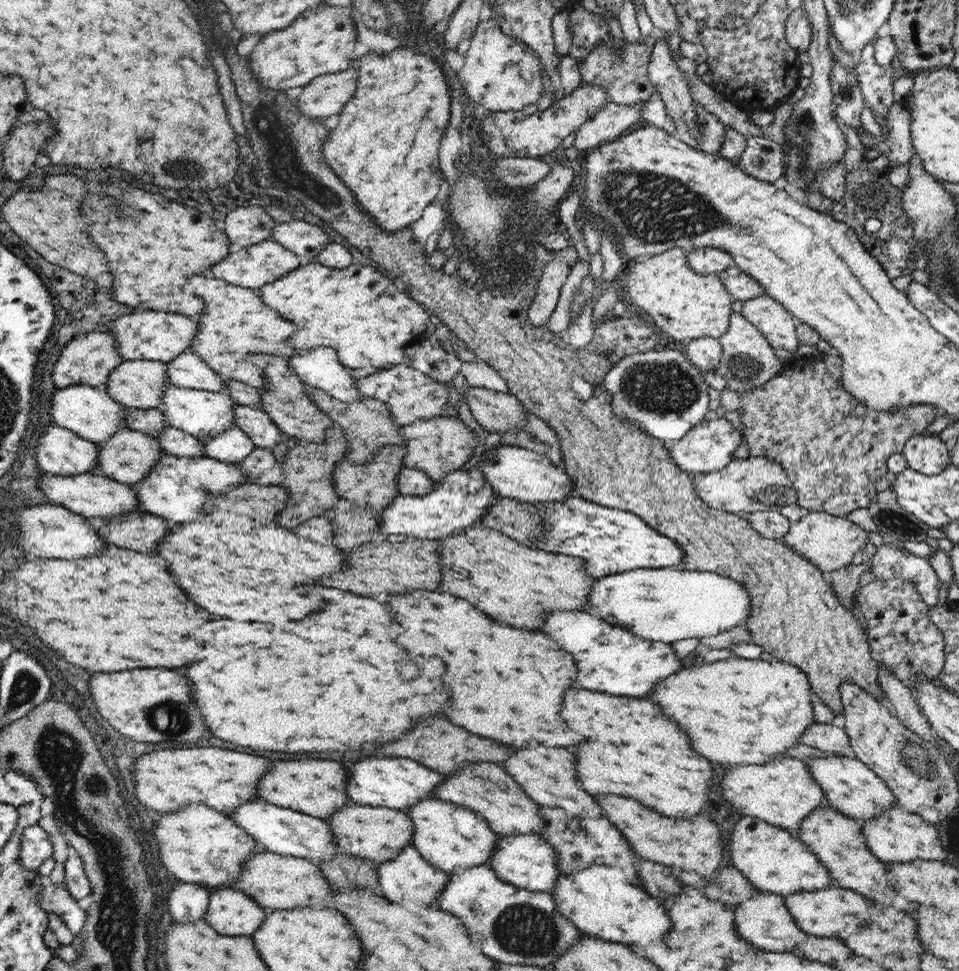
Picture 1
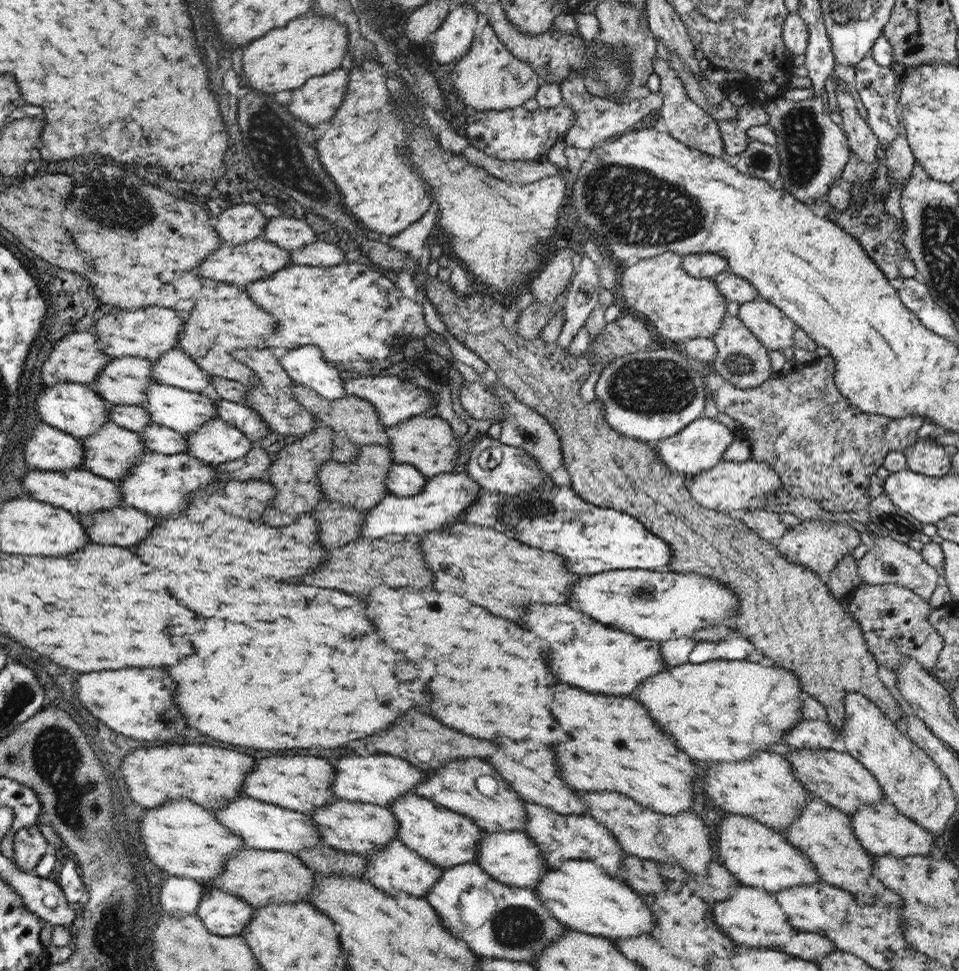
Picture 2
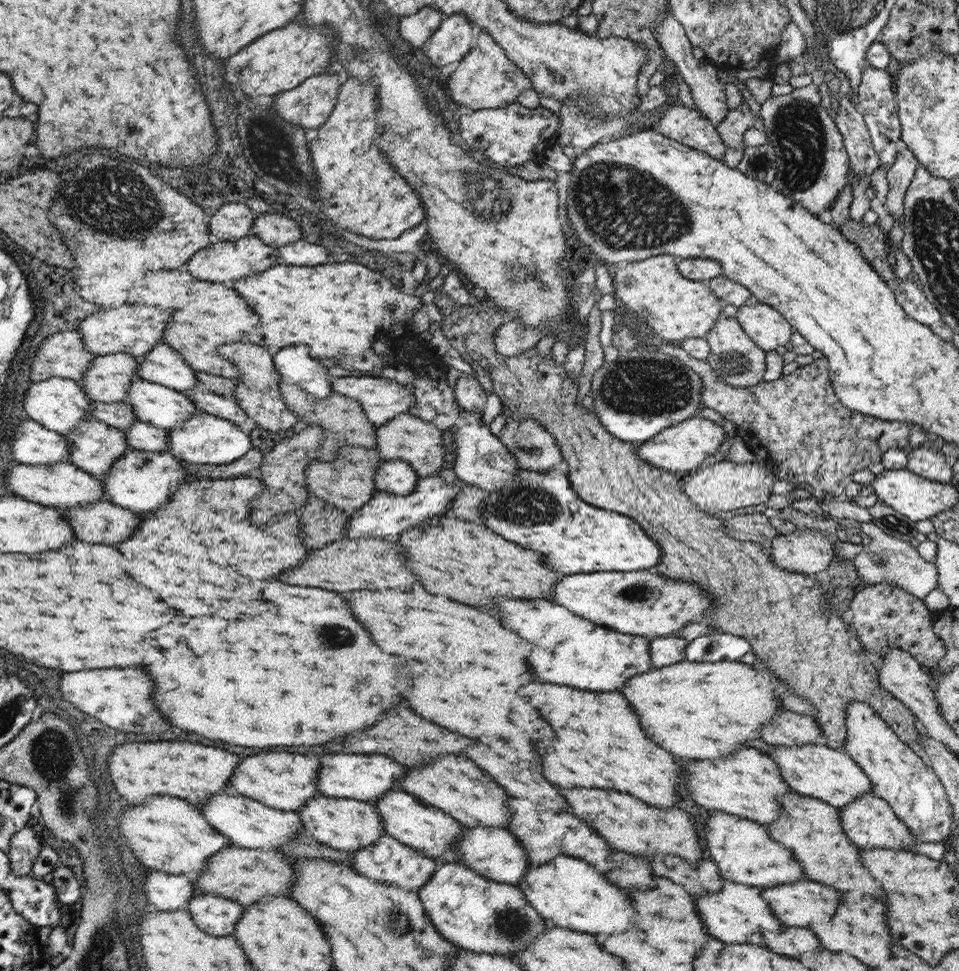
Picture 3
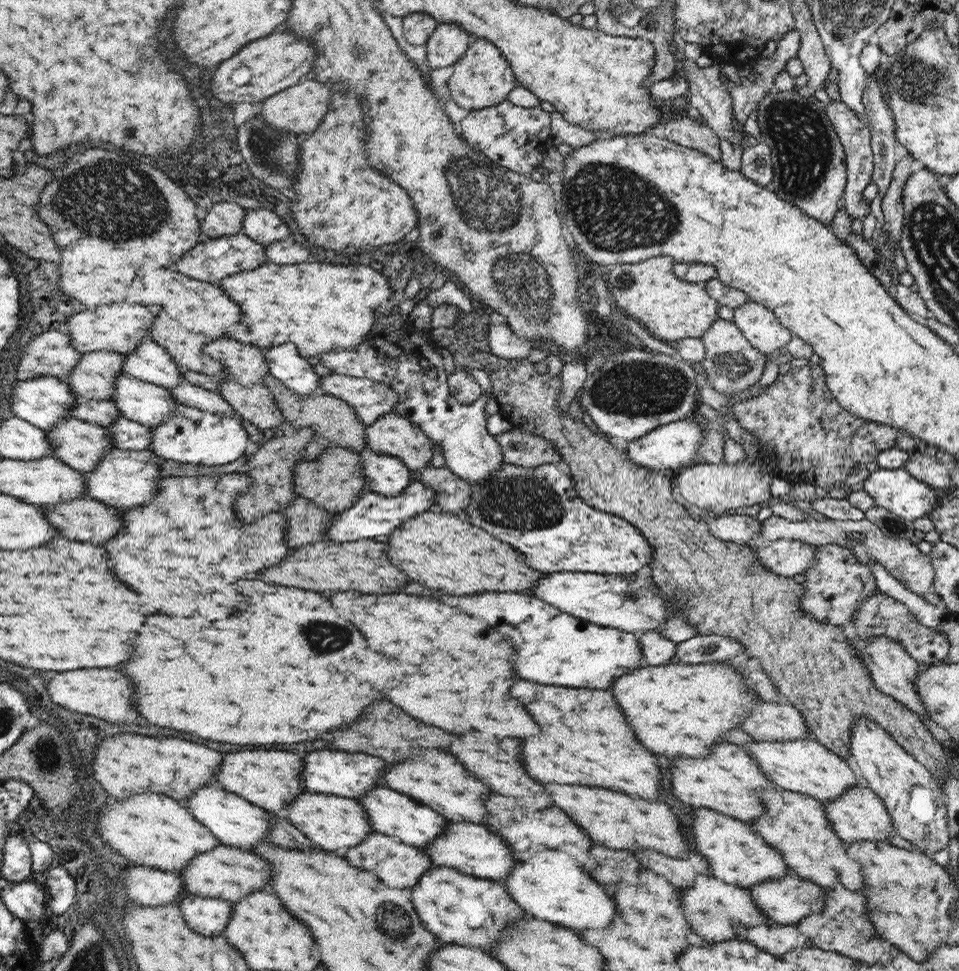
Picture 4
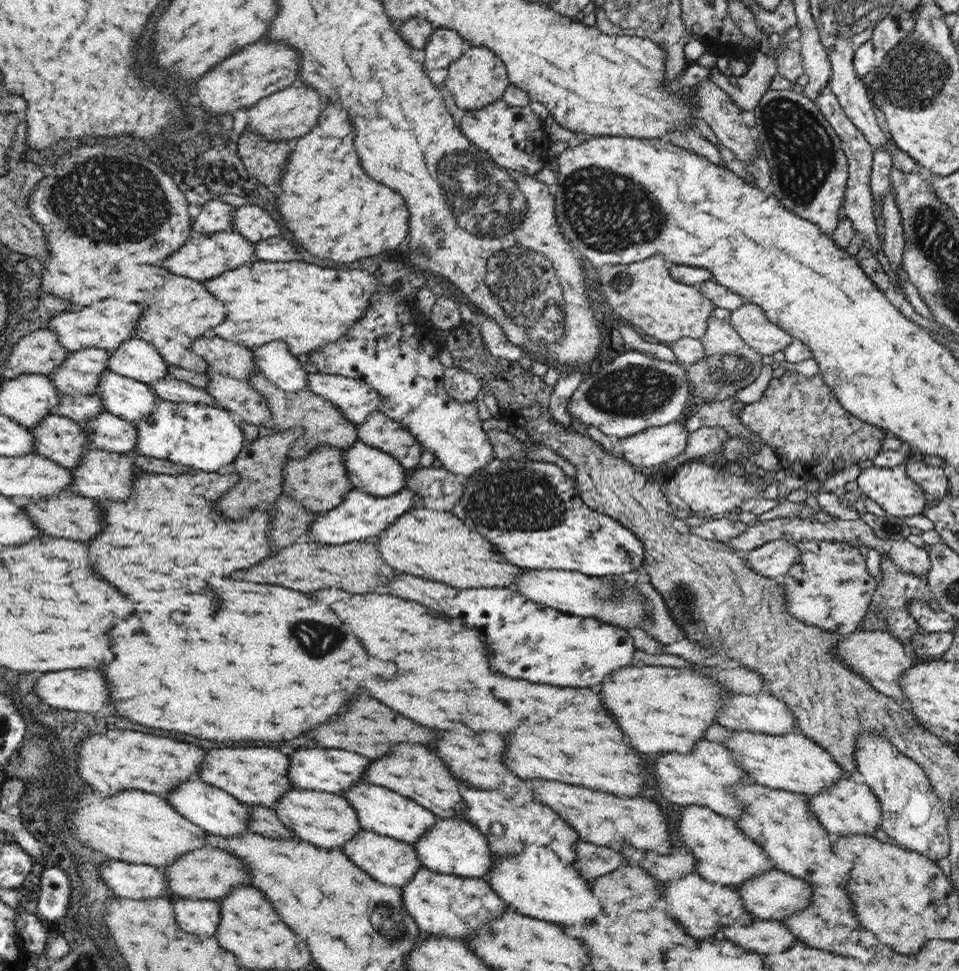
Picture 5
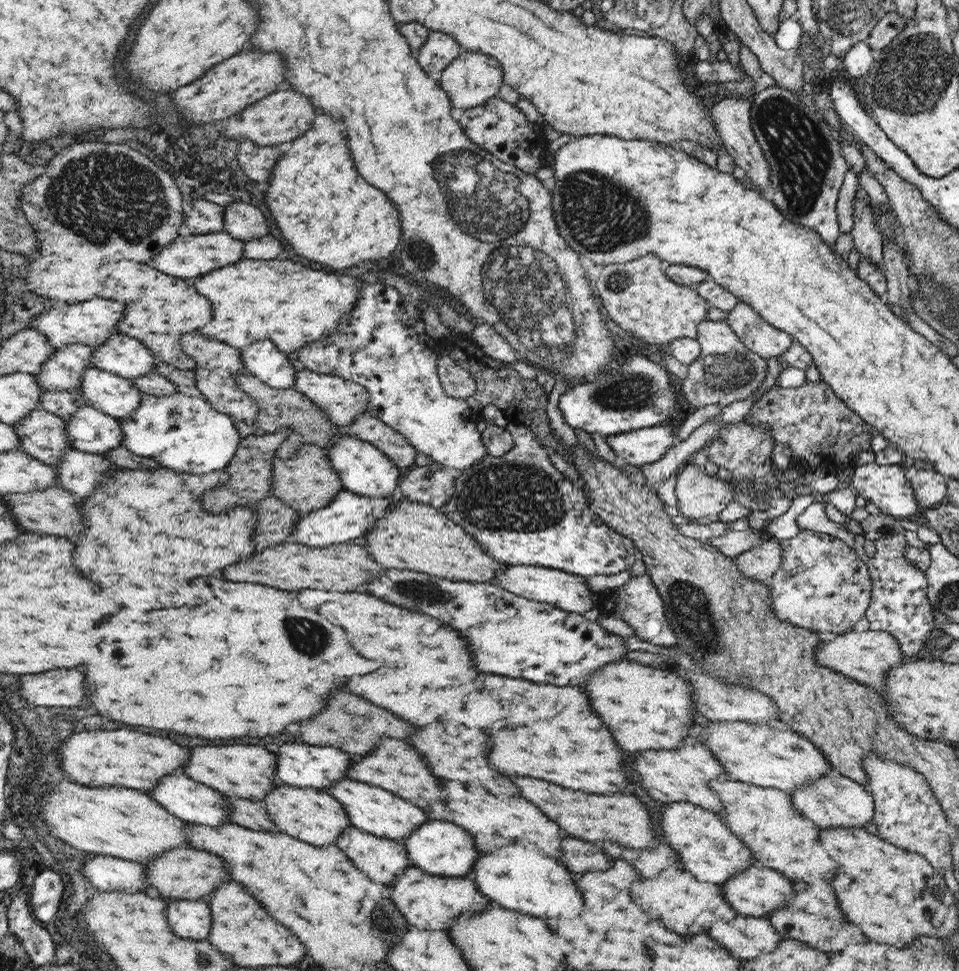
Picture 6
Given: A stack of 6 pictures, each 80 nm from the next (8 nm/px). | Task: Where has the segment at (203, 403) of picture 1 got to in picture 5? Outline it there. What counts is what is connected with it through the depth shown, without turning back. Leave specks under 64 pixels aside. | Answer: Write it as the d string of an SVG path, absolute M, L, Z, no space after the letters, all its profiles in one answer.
M110 370L99 376L94 396L102 400L106 412L132 423L150 417L160 400L149 384Z

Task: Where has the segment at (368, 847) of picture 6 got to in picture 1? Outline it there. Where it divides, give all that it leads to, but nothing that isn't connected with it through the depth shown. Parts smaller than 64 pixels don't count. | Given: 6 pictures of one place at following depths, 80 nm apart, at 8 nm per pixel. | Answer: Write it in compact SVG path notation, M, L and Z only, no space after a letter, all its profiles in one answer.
M412 844L405 847L394 860L387 860L386 863L376 865L376 884L382 896L392 903L404 905L415 903L422 907L428 907L428 905L437 907L438 893L444 890L448 881L450 881L450 875L430 865Z

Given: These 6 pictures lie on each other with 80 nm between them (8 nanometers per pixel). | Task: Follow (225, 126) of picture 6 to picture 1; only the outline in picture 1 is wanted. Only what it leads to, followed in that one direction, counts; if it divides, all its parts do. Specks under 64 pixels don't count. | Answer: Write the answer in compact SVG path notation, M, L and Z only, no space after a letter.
M357 65L333 75L318 76L304 87L296 99L297 105L307 117L325 120L332 114L340 113L344 105L352 100L358 79Z

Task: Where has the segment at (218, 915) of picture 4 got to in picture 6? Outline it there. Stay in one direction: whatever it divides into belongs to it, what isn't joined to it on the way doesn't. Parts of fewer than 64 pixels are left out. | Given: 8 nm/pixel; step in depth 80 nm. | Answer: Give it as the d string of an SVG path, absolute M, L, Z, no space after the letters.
M180 900L166 908L173 933L178 938L200 941L209 939L213 916L205 900Z

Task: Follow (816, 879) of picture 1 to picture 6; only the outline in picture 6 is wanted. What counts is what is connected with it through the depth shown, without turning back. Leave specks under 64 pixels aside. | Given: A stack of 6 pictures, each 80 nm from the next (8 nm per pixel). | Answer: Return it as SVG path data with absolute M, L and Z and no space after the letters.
M670 802L666 803L666 807L662 809L660 818L662 818L660 824L662 824L664 843L669 844L679 856L678 868L689 872L698 881L722 886L736 873L742 873L742 870L757 866L757 858L754 853L742 842L742 839L739 839L739 836L730 830L726 823L723 823L715 812L692 803Z

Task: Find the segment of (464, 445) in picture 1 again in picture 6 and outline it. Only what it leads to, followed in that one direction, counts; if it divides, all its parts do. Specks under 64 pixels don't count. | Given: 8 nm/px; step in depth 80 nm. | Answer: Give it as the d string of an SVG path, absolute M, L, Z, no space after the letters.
M368 413L358 415L354 423L346 428L346 434L370 443L404 472L415 466L417 450L414 444L402 433L395 432L389 425Z

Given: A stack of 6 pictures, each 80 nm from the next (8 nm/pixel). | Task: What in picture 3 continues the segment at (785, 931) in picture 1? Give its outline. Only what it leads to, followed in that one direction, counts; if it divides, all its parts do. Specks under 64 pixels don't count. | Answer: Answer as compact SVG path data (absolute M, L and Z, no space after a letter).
M724 881L722 891L714 891L710 888L701 888L694 896L694 904L697 905L699 915L702 916L703 923L706 924L710 937L722 943L744 944L750 943L752 935L762 935L764 932L775 934L782 933L784 928L782 921L775 915L775 912L762 900L760 896L761 887L750 887Z

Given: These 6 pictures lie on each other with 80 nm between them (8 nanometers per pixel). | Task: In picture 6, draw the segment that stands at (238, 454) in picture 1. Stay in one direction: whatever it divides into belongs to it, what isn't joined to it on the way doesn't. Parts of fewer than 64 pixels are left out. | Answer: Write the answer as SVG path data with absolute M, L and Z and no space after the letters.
M180 392L168 396L142 394L142 403L130 417L120 419L123 429L121 446L141 457L151 458L166 469L180 474L201 475L212 471L224 470L234 460L241 437L235 428L236 421L226 413L218 412L202 398L190 398Z

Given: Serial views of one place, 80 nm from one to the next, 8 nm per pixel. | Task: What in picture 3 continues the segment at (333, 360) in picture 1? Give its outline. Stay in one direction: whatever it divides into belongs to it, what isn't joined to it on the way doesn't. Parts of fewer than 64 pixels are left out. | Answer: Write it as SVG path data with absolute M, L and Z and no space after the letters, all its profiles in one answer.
M290 345L273 356L276 370L282 380L298 384L304 392L318 399L333 396L332 382L328 368L310 354L306 345Z

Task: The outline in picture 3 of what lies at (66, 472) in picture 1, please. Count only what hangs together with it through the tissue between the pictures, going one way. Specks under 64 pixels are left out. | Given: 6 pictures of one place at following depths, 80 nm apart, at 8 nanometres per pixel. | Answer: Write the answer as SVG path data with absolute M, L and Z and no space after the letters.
M30 419L16 429L11 454L18 463L26 465L48 465L70 461L69 442L66 437Z

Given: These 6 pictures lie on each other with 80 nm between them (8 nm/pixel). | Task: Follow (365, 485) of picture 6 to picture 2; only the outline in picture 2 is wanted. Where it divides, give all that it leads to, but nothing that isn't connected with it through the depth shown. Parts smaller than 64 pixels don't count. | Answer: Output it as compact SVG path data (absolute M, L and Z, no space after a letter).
M393 463L388 471L385 483L390 493L407 497L420 494L427 483L427 479L411 464Z

